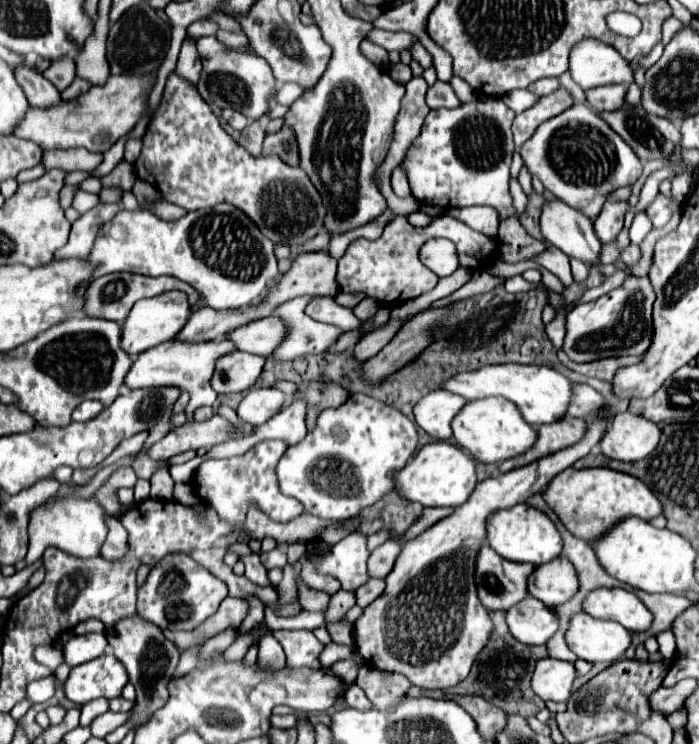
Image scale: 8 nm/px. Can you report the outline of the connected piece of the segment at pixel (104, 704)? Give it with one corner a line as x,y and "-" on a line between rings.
96,699
96,701
88,701
86,705
82,705
82,717
80,717
80,727
88,727
98,715
108,711
108,699

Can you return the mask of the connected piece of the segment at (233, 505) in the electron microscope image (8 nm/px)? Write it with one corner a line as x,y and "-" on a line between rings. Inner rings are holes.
262,441
252,451
240,457
208,459
194,473
194,489
202,501
210,501
216,507
220,517
224,517
226,521
232,521
238,527
242,527
250,503
258,503
258,507
264,513
268,513
268,517
272,517
274,521
290,521
298,517
304,509
300,501
280,491
276,465
280,457
284,455
284,451
286,451
286,445
282,441

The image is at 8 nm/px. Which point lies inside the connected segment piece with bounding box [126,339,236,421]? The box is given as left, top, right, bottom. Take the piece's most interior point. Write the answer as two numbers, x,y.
189,366

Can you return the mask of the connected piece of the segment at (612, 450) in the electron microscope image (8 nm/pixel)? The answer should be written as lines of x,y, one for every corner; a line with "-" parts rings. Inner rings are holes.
618,413
606,435
600,441
600,449
606,457
618,461
638,461
652,453
660,441
660,427
640,415

